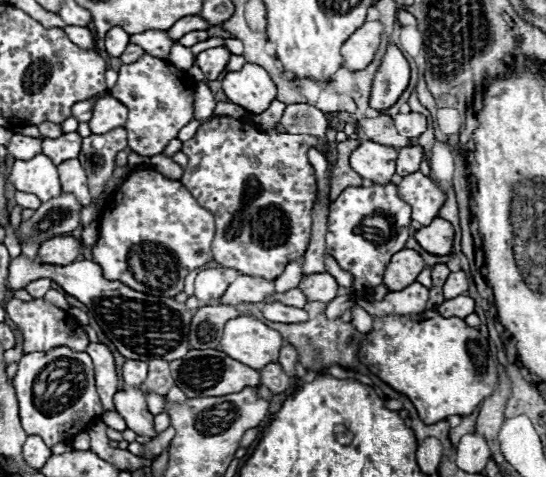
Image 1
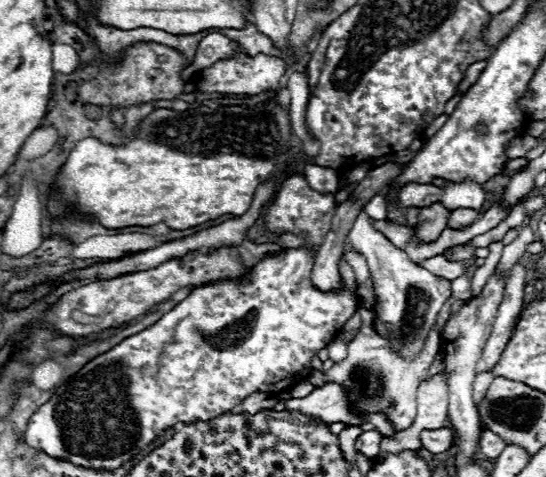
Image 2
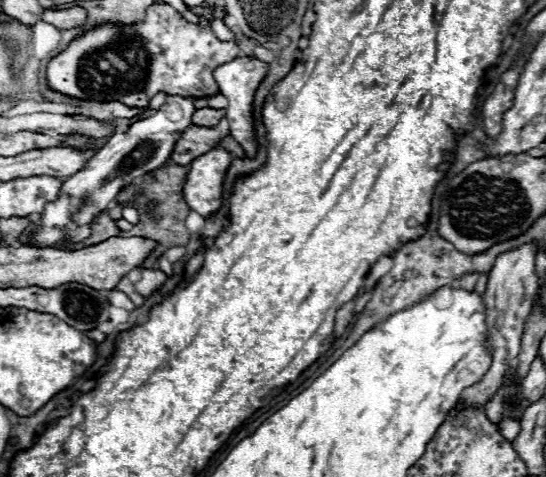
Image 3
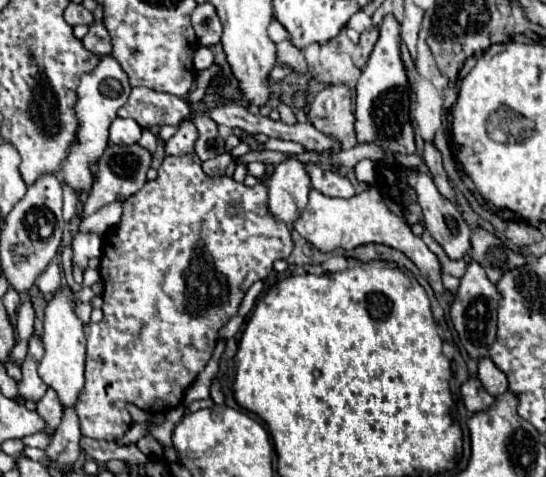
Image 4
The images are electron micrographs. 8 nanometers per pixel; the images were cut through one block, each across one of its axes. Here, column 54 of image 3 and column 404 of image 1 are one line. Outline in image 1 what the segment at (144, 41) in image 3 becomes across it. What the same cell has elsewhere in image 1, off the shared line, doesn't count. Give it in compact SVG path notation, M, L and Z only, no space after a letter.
M390 42L372 82L370 108L384 110L388 106L394 106L400 94L406 90L408 82L410 82L410 64L400 52L400 48L394 42Z

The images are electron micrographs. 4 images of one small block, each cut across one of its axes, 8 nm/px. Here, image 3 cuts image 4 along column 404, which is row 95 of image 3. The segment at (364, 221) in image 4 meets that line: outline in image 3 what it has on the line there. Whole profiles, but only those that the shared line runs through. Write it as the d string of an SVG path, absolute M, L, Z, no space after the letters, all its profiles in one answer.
M236 58L228 64L222 64L214 70L214 80L218 82L218 88L220 88L220 94L228 98L228 108L226 108L226 118L230 122L230 132L232 132L232 138L236 142L240 142L240 146L246 150L246 154L250 158L256 156L258 152L258 142L256 142L256 136L254 136L254 94L260 86L260 82L264 80L264 76L268 74L268 64L266 62L260 62L256 58Z

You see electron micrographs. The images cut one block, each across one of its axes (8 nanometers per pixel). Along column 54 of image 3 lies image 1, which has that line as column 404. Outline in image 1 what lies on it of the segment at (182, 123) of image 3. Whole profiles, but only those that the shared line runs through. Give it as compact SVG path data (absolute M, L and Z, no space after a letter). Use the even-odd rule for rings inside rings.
M370 184L358 188L346 188L332 204L328 216L328 234L326 248L328 254L340 264L340 268L354 274L354 286L350 288L352 296L370 294L374 286L382 284L382 274L390 258L400 252L408 240L410 230L410 204L398 196L398 186L388 184ZM368 216L384 216L390 222L390 236L386 238L380 230L364 228L362 220Z

